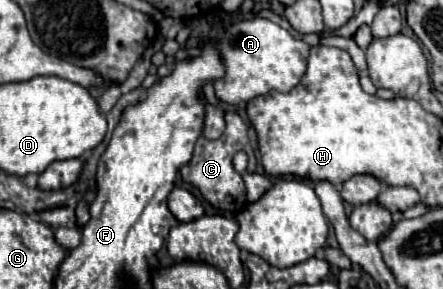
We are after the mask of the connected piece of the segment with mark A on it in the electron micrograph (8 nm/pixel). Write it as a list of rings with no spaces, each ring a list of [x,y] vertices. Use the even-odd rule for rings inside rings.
[[[264,17],[242,19],[230,27],[220,39],[220,51],[226,65],[226,75],[214,81],[216,97],[222,103],[238,105],[246,103],[266,91],[290,91],[300,83],[306,73],[306,59],[310,53],[310,45],[302,39],[292,37],[282,25],[272,23]]]

